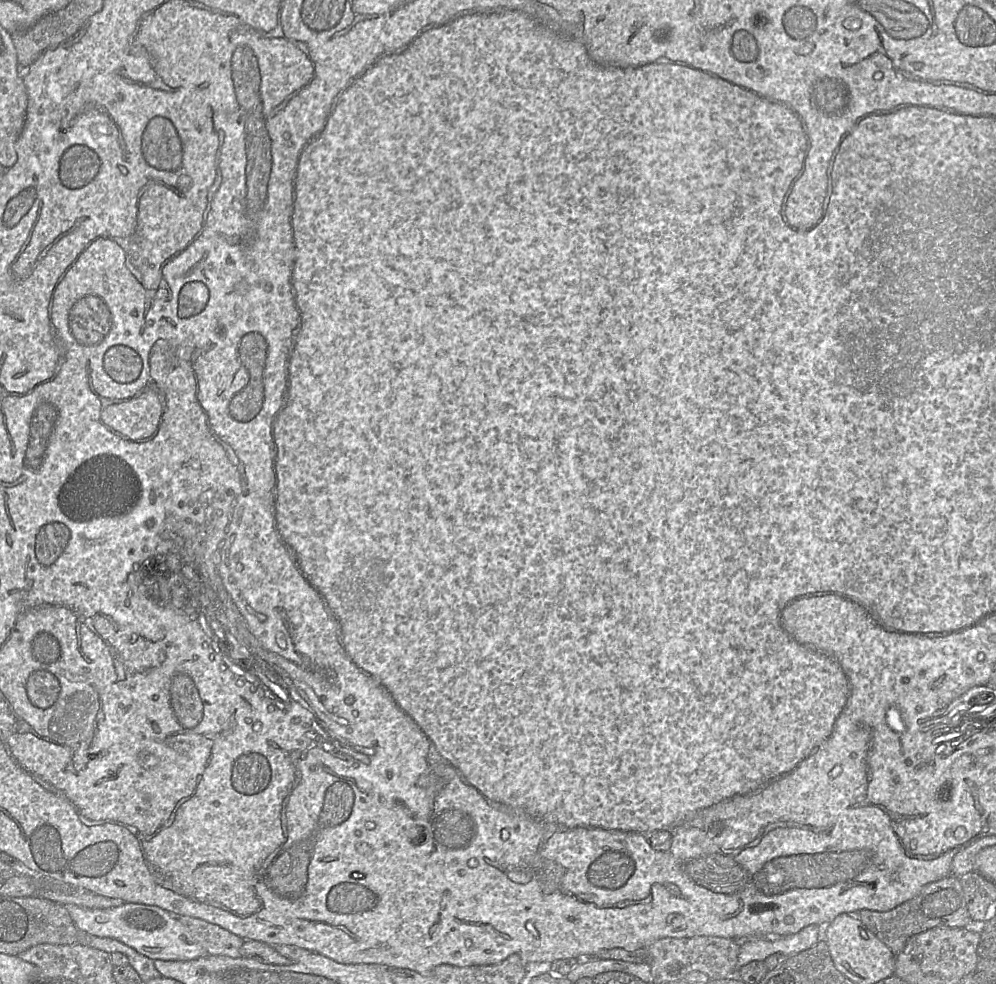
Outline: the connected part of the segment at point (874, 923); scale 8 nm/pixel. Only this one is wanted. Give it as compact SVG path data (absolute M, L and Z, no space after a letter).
M954 875L925 885L915 897L889 911L862 909L859 911L859 919L891 949L895 957L904 950L907 941L913 935L935 927L973 926L960 878Z

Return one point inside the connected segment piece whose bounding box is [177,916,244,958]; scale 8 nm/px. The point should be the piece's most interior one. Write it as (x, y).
(215, 940)

